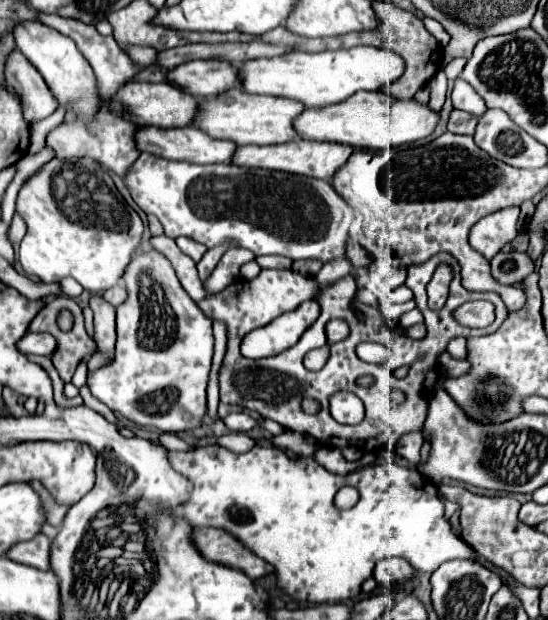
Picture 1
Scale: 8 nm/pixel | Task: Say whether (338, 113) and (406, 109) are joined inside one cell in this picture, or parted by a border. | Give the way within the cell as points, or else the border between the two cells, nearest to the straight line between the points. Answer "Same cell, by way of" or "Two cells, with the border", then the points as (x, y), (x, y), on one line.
Same cell, by way of (387, 128)

